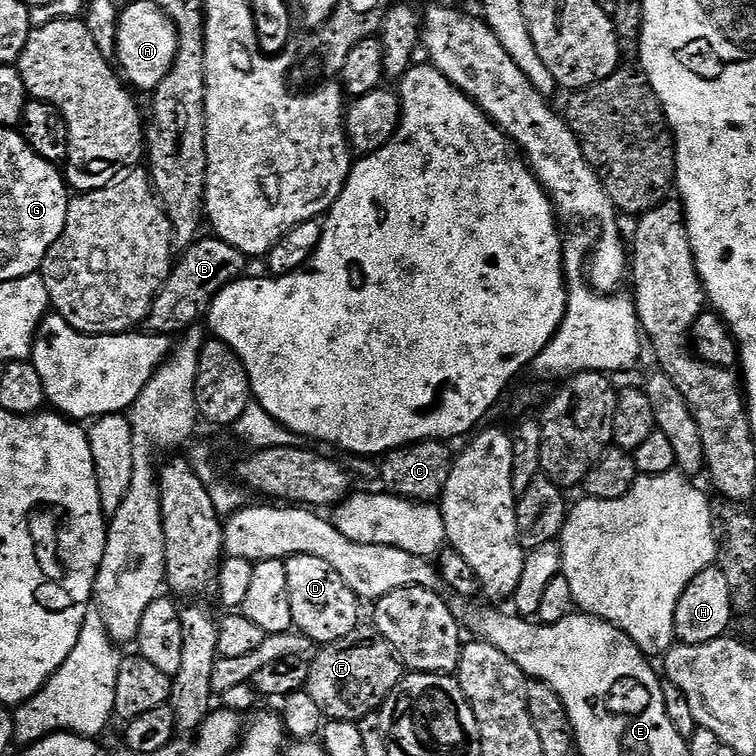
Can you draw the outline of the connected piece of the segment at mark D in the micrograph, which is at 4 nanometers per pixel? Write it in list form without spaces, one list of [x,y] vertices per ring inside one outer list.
[[[298,554],[289,556],[284,565],[286,582],[290,582],[290,614],[295,631],[308,637],[313,645],[323,646],[338,642],[338,638],[346,638],[346,634],[361,627],[362,601],[350,586],[346,586],[342,574],[338,574],[330,562],[314,558],[314,554]]]

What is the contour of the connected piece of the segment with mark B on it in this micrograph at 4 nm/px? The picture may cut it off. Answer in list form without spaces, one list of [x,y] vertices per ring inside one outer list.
[[[197,238],[190,247],[179,253],[178,259],[172,265],[172,272],[168,275],[167,282],[162,286],[158,295],[152,299],[146,321],[147,331],[158,336],[172,338],[199,325],[205,319],[214,298],[222,289],[245,275],[244,253],[230,246],[225,240],[204,239]]]

